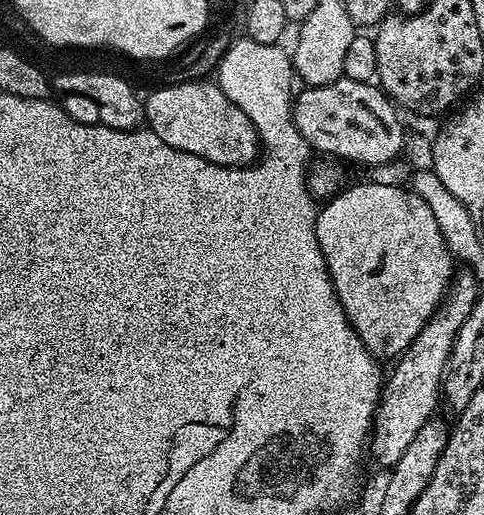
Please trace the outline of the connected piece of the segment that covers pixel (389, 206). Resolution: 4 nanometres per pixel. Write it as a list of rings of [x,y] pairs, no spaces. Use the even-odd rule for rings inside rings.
[[[364,181],[361,185],[343,188],[319,206],[316,234],[336,298],[342,303],[344,313],[364,346],[377,359],[399,358],[418,331],[422,331],[435,315],[454,276],[454,258],[447,249],[433,212],[423,199],[407,188]]]

